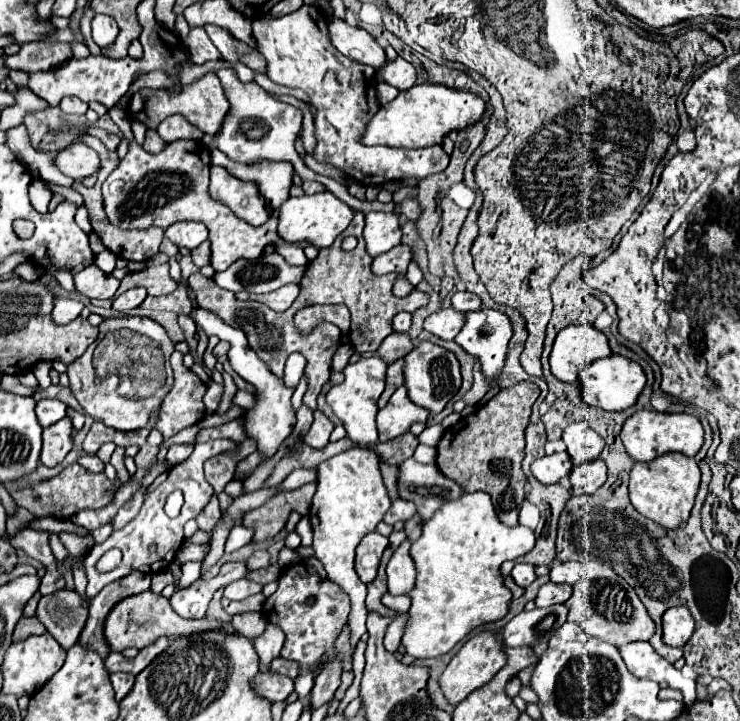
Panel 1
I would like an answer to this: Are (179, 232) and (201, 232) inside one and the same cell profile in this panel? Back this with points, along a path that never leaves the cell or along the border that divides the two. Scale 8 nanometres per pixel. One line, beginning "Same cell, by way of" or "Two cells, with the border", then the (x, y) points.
Same cell, by way of (190, 230)

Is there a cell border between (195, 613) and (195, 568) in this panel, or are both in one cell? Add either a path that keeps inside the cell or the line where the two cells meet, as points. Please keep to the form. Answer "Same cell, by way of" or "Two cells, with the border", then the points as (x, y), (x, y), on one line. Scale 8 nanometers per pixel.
Two cells, with the border (177, 589), (181, 590), (190, 587), (195, 581), (198, 581), (200, 578)

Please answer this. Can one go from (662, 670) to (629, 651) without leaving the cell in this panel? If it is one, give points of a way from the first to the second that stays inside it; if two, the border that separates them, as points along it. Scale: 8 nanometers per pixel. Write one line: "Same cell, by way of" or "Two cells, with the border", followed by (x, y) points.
Same cell, by way of (646, 662)

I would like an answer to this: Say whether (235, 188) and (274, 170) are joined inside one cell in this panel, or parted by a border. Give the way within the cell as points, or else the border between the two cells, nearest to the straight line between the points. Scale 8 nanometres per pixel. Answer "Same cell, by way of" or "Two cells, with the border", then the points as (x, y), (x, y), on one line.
Two cells, with the border (212, 166), (220, 165), (225, 167), (237, 179), (257, 182), (258, 188), (262, 192), (263, 197), (265, 197), (270, 209)

